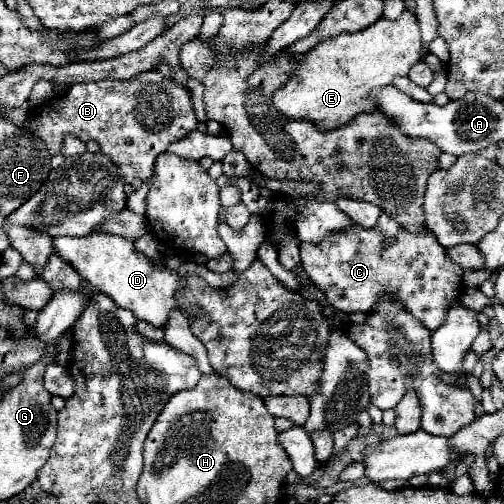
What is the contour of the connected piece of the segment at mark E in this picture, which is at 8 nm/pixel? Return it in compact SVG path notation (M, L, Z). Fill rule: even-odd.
M404 9L404 13L390 21L390 19L378 19L370 27L358 33L342 33L334 39L318 43L312 51L300 55L300 67L290 77L290 81L274 95L274 105L292 119L310 119L320 129L336 129L344 123L348 123L354 115L372 111L376 107L376 101L370 97L374 89L388 87L394 77L408 75L410 67L422 59L422 39L420 39L420 25L416 13Z

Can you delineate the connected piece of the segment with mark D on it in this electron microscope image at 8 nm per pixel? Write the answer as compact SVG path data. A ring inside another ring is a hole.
M92 231L84 237L54 237L52 245L54 253L70 263L84 281L94 285L94 289L112 297L120 307L130 309L138 319L144 319L146 323L154 323L158 327L166 325L168 311L176 307L174 291L178 291L182 285L182 277L168 269L156 269L144 253L134 249L130 239Z

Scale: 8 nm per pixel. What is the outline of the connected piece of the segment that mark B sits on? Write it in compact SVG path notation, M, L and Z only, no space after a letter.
M148 71L132 81L104 79L96 83L76 83L64 95L36 109L24 127L42 137L52 155L60 153L60 141L66 133L82 141L98 141L100 149L122 169L124 181L132 183L134 177L142 181L150 179L156 157L164 153L170 143L194 131L196 125L198 119L190 91L158 71Z

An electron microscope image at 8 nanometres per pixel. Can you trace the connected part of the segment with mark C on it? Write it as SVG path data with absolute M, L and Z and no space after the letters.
M352 225L344 231L326 235L318 245L300 243L300 257L306 275L320 291L324 291L328 303L342 313L370 313L372 307L376 307L382 299L394 299L414 319L422 321L430 331L436 331L436 327L440 327L452 303L464 291L462 283L464 269L448 257L448 251L438 243L438 239L432 235L432 231L428 231L426 225L422 225L420 231L416 233L398 231L398 235L390 239L386 239L384 233L380 233L376 227L364 229L360 225Z

